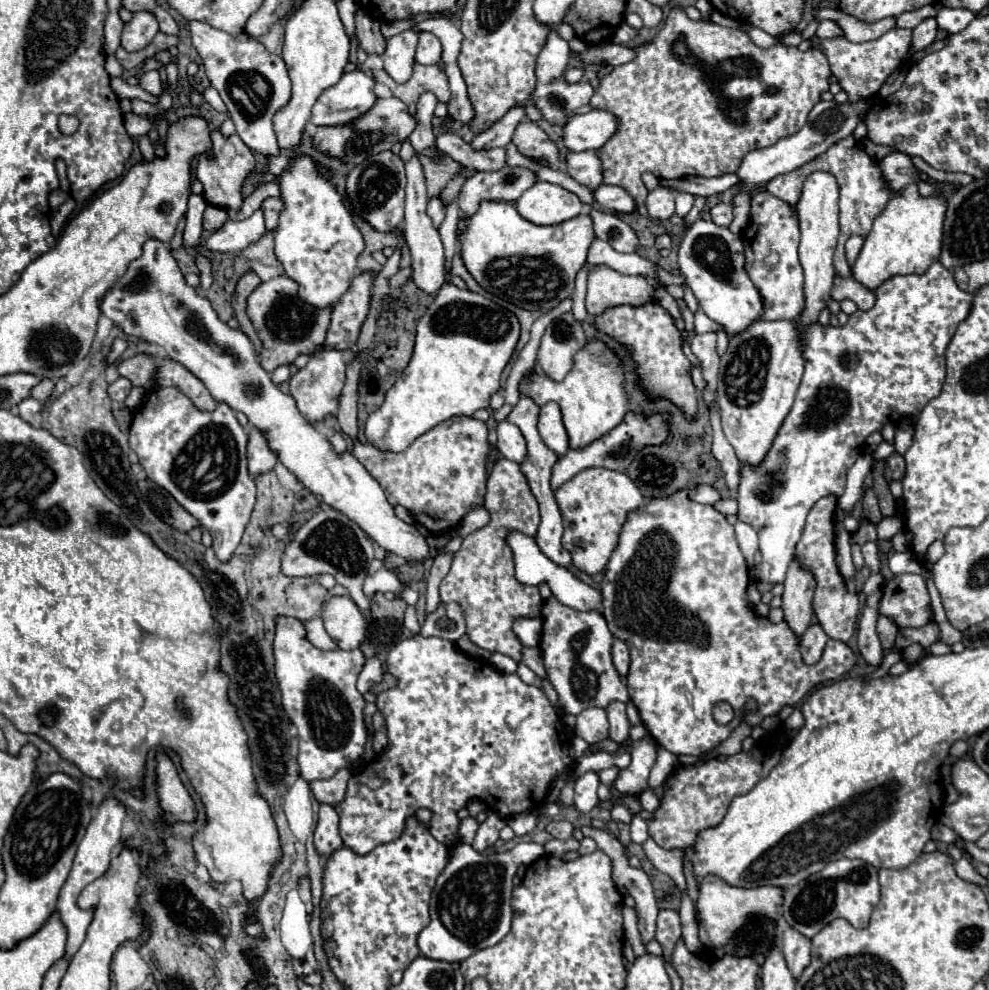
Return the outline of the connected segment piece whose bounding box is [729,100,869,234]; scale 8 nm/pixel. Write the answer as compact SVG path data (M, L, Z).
M861 100L857 104L837 104L837 102L817 102L815 108L811 110L807 124L793 136L787 136L783 140L779 140L773 146L767 148L757 148L749 154L743 156L739 168L737 168L737 178L739 178L739 190L731 200L733 206L733 222L729 226L729 230L733 234L741 234L743 228L749 222L749 212L751 212L751 194L761 188L763 184L767 184L771 178L779 176L779 174L787 174L793 172L797 168L801 168L801 164L805 164L805 160L811 160L813 156L817 156L817 152L825 152L825 148L831 148L837 140L841 140L841 136L849 136L849 132L855 130L855 126L865 118L865 112L869 108L867 100Z

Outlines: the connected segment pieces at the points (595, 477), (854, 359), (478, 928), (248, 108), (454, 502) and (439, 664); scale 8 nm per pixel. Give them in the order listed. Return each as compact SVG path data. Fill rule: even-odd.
M587 468L585 472L579 472L555 492L555 500L565 526L561 542L571 552L573 566L591 576L605 570L613 550L619 544L619 534L629 514L645 506L643 494L633 480L623 472L607 468Z
M933 262L925 274L893 276L875 288L875 304L871 310L857 310L849 316L845 326L823 326L819 322L799 326L799 340L803 344L805 372L797 390L795 404L785 418L765 464L757 472L741 468L741 484L737 490L739 520L755 528L759 536L761 562L749 568L757 582L781 584L785 580L789 562L795 556L795 546L801 538L805 516L811 506L827 494L841 496L846 487L845 470L857 460L863 440L879 432L887 422L897 424L901 418L917 418L925 404L939 396L945 380L945 350L957 324L965 320L973 296L959 290L953 274L941 264Z
M459 842L453 848L451 862L441 872L433 888L429 902L431 922L419 934L421 954L433 960L463 962L471 954L501 942L511 928L511 890L517 868L521 864L533 864L543 854L543 846L535 842L519 842L511 850L497 854L479 854L469 844Z
M193 20L189 22L189 28L193 46L203 60L205 74L227 104L239 138L251 150L261 152L263 156L275 156L279 152L279 144L273 132L273 114L283 108L291 96L291 80L283 58L269 54L259 40L237 38L205 22Z
M455 416L453 420L445 420L445 424L437 424L437 428L419 436L405 452L385 456L385 452L377 452L369 444L355 442L353 456L381 484L389 504L405 506L415 522L429 532L457 528L467 512L483 504L489 440L485 422L471 416Z
M421 634L397 642L387 656L387 670L397 678L395 688L377 694L377 708L383 714L389 746L361 772L353 774L345 800L335 806L341 824L343 844L357 854L371 852L377 844L395 840L405 830L405 820L417 808L429 808L433 820L429 832L443 844L457 844L457 810L469 800L481 800L503 818L537 810L551 788L551 782L575 768L559 712L541 688L525 684L517 674L503 674L491 664L471 660L449 640L423 638Z

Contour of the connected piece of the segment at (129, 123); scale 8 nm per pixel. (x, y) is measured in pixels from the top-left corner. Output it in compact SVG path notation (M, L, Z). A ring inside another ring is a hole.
M125 114L125 128L127 128L127 132L133 138L139 138L139 136L145 136L153 128L155 120L157 118L145 118L145 116L137 116L137 114Z

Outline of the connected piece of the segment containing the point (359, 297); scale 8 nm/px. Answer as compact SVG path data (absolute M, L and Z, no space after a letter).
M367 272L353 278L349 290L333 306L333 316L331 316L325 348L343 352L355 346L361 332L361 324L365 322L369 312L371 284L373 284L373 278Z

